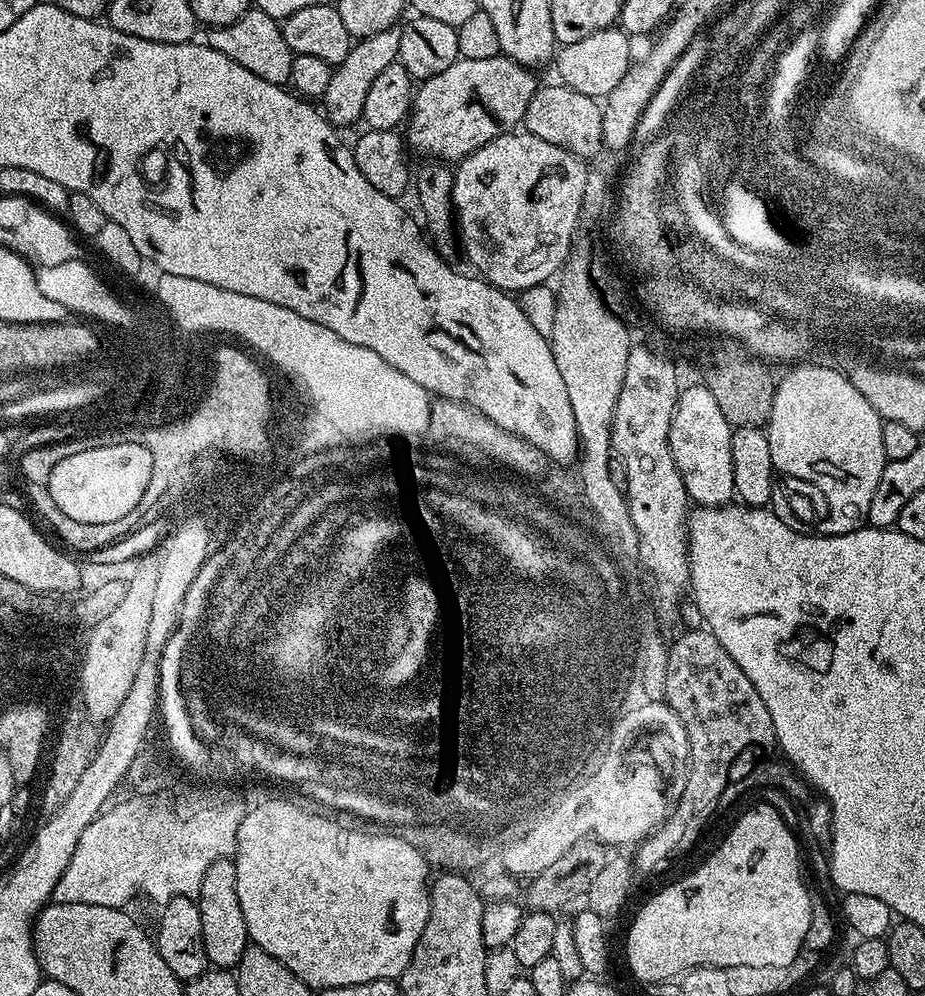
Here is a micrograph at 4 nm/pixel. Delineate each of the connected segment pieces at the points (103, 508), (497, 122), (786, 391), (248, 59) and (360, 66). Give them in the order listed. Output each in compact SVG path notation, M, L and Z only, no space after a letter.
M138 445L101 446L63 460L49 478L48 489L58 508L74 522L118 522L140 504L150 482L150 451Z
M501 54L494 58L474 58L456 60L442 74L434 74L429 80L423 81L413 95L413 106L406 122L406 142L412 147L437 161L459 162L465 156L486 146L494 137L515 129L523 121L526 106L530 106L530 98L534 98L538 81L531 67L509 60Z
M809 362L801 363L799 366L801 368L796 368L793 370L793 372L788 372L785 374L784 377L780 378L778 380L778 383L775 385L775 392L773 394L773 406L772 406L772 412L768 416L768 421L766 423L766 431L768 433L768 441L770 442L770 458L772 459L772 466L773 469L777 473L785 472L788 476L793 476L796 480L805 480L808 484L813 484L814 487L817 488L818 491L821 492L822 495L824 495L824 500L826 503L828 503L828 508L830 511L833 512L834 515L836 515L836 524L837 529L840 530L848 530L851 529L853 526L860 526L865 523L868 519L868 511L870 510L870 502L874 499L874 490L878 487L878 478L882 478L882 470L884 469L885 464L888 463L888 459L886 458L886 446L882 446L882 421L880 419L880 415L876 413L874 410L874 406L870 406L870 402L866 402L866 398L862 398L862 394L858 394L858 390L856 387L852 385L851 379L847 375L844 376L840 372L835 372L832 368L823 368L820 364L808 364Z
M252 6L234 22L221 28L209 27L207 32L206 43L209 48L218 50L218 54L226 54L226 58L238 62L238 66L250 70L250 74L258 74L258 78L266 82L281 86L288 84L294 54L290 46L286 46L281 21L275 20L260 8Z
M399 27L387 28L378 34L370 34L357 39L353 43L350 54L346 54L346 58L342 58L342 62L333 67L330 86L326 86L326 94L322 98L322 105L324 104L322 112L326 119L333 126L359 121L364 115L366 93L370 90L374 78L378 78L378 74L382 74L382 70L386 70L386 66L397 63L399 54Z

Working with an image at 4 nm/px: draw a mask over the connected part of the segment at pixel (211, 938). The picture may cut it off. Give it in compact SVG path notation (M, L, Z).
M222 859L214 862L206 871L198 895L202 914L202 942L206 942L206 958L216 970L235 969L242 954L250 947L248 936L244 932L242 906L238 902L238 874L235 859Z

